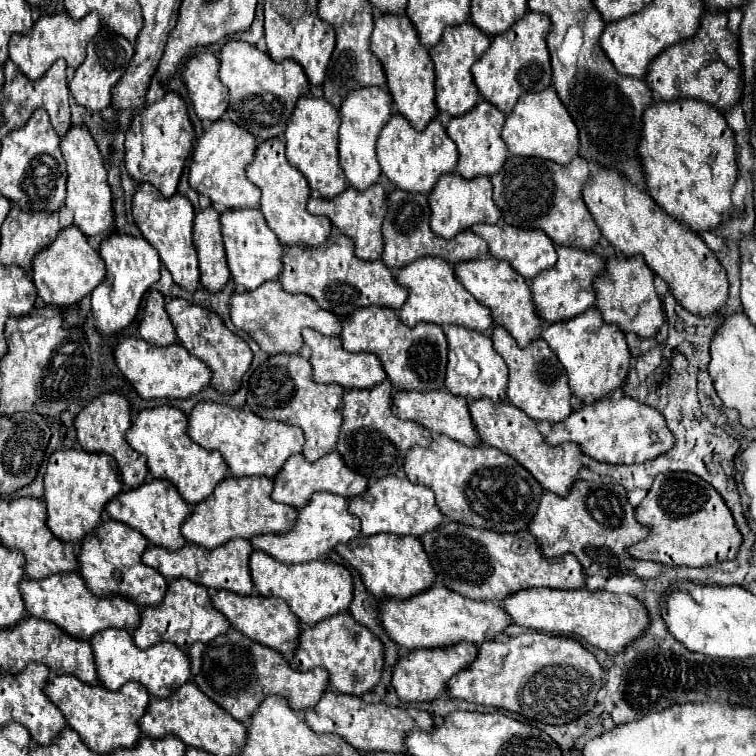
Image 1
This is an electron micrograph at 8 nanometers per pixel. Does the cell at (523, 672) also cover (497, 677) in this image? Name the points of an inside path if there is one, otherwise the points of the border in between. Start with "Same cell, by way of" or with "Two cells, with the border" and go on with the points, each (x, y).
Same cell, by way of (510, 676)

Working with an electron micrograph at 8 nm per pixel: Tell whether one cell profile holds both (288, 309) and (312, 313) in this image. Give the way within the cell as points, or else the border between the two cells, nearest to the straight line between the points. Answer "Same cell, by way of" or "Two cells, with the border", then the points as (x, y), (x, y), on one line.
Same cell, by way of (298, 313)

